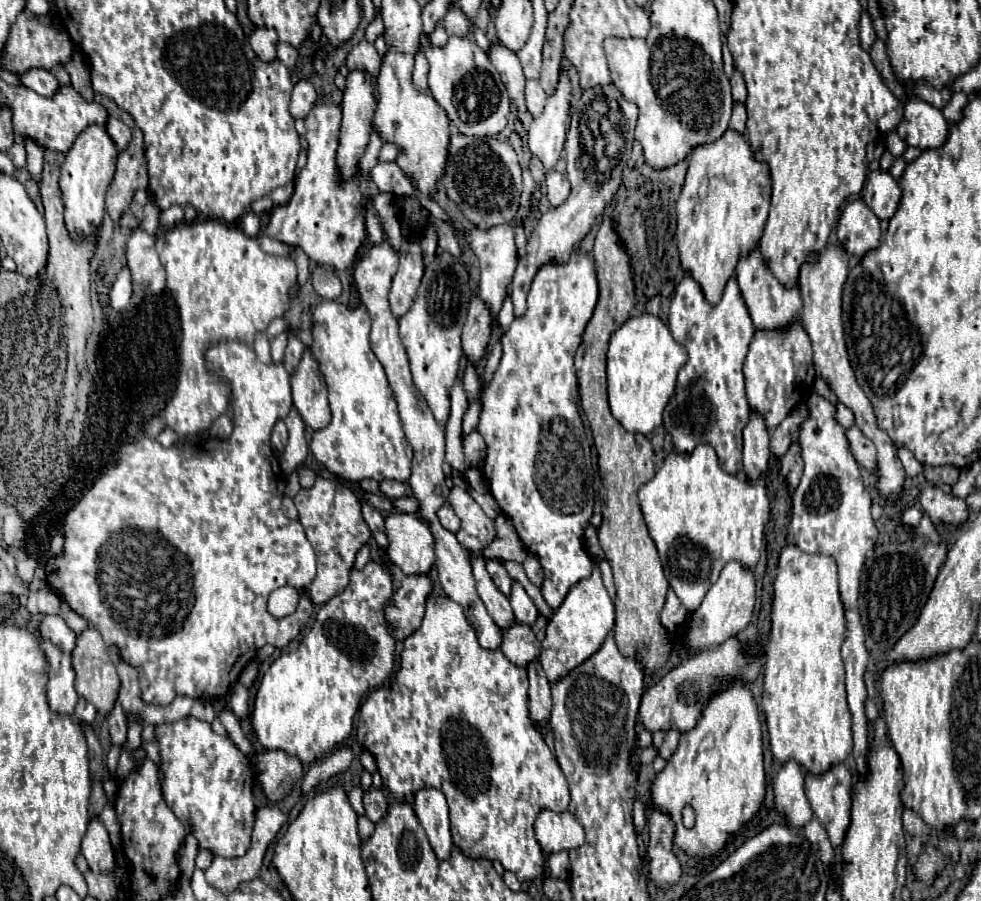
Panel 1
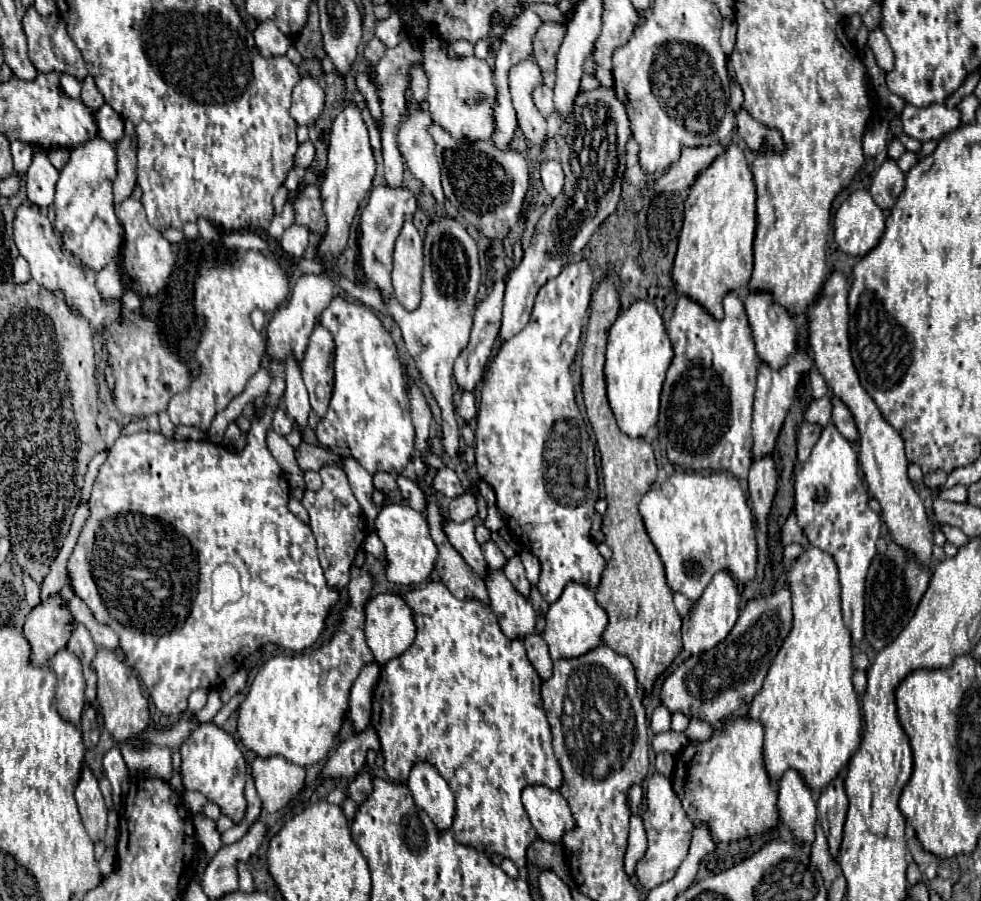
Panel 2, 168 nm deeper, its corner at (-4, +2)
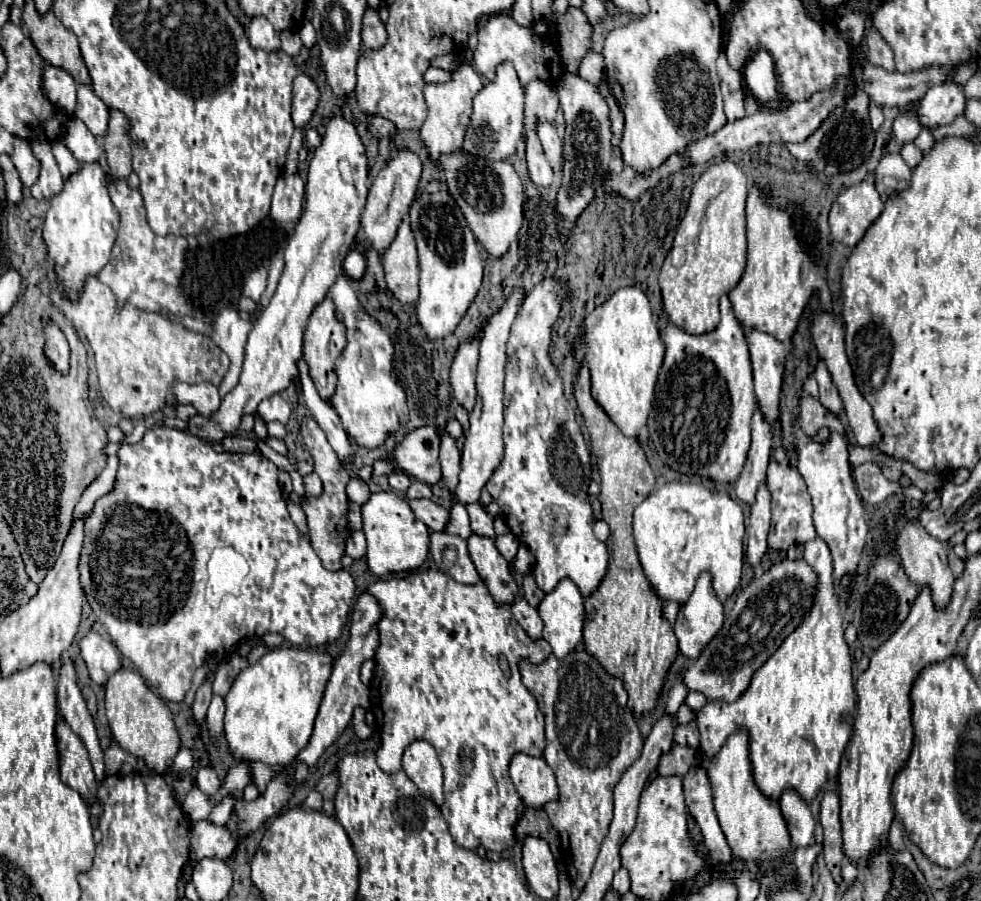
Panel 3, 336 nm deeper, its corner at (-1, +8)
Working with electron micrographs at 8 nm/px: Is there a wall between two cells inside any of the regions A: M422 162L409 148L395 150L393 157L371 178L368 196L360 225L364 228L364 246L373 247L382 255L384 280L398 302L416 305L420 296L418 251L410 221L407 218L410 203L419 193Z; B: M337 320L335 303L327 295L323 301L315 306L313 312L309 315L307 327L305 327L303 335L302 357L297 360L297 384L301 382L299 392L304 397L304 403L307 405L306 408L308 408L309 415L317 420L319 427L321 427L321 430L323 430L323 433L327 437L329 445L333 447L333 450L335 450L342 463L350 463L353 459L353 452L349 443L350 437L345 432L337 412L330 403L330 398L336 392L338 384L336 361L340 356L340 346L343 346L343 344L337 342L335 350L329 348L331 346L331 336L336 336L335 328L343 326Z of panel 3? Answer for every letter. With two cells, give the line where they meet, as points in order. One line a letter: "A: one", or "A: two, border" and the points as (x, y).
A: two, border (406, 218), (397, 226), (394, 238), (381, 254)
B: two, border (301, 357), (307, 363), (310, 378), (314, 383), (316, 391), (329, 401)

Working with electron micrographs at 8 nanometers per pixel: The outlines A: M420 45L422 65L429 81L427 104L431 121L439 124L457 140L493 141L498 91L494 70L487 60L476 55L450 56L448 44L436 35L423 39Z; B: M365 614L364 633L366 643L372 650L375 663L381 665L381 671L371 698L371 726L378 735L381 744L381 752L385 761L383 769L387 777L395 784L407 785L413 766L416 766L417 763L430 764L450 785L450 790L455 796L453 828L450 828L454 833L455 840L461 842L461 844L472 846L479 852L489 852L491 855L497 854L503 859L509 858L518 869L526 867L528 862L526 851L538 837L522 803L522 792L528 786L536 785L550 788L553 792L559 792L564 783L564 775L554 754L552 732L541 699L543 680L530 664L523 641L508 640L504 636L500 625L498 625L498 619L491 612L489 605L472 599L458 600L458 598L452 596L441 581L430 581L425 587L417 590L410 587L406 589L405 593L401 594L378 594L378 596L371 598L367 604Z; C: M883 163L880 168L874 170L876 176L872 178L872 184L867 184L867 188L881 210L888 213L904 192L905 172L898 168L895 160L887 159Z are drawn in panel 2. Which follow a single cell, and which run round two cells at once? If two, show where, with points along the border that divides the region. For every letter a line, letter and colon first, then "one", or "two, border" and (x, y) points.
A: one
B: two, border (401, 594), (413, 611), (416, 628), (415, 637), (403, 652), (381, 665)
C: one

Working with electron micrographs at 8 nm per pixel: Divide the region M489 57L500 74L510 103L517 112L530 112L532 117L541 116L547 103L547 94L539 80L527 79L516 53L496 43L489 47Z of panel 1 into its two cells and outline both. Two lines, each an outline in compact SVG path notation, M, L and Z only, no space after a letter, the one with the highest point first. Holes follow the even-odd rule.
M496 43L489 47L489 57L494 68L500 74L505 90L510 97L510 103L517 112L527 112L525 100L525 86L527 77L524 75L521 62L516 53L511 52L505 46Z
M527 79L525 100L527 112L530 112L532 117L541 116L547 103L547 94L544 92L539 80Z

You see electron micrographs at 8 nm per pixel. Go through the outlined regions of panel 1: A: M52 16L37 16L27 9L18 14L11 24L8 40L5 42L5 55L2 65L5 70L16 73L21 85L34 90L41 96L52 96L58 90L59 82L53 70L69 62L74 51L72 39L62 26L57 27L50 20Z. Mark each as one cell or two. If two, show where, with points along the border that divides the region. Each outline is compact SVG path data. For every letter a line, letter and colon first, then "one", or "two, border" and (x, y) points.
A: two, border (52, 71), (42, 68), (30, 68), (18, 75)

